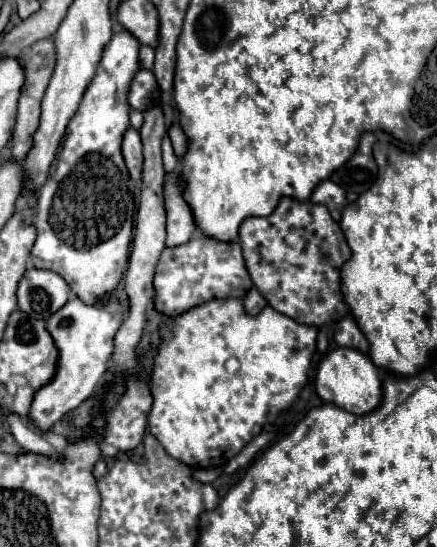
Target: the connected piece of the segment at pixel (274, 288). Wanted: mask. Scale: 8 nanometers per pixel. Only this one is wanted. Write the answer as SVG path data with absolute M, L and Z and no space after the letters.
M282 197L268 217L244 219L238 237L246 269L250 277L254 273L254 287L272 309L314 327L336 323L348 315L348 305L340 289L340 269L350 259L350 247L340 225L324 205Z

